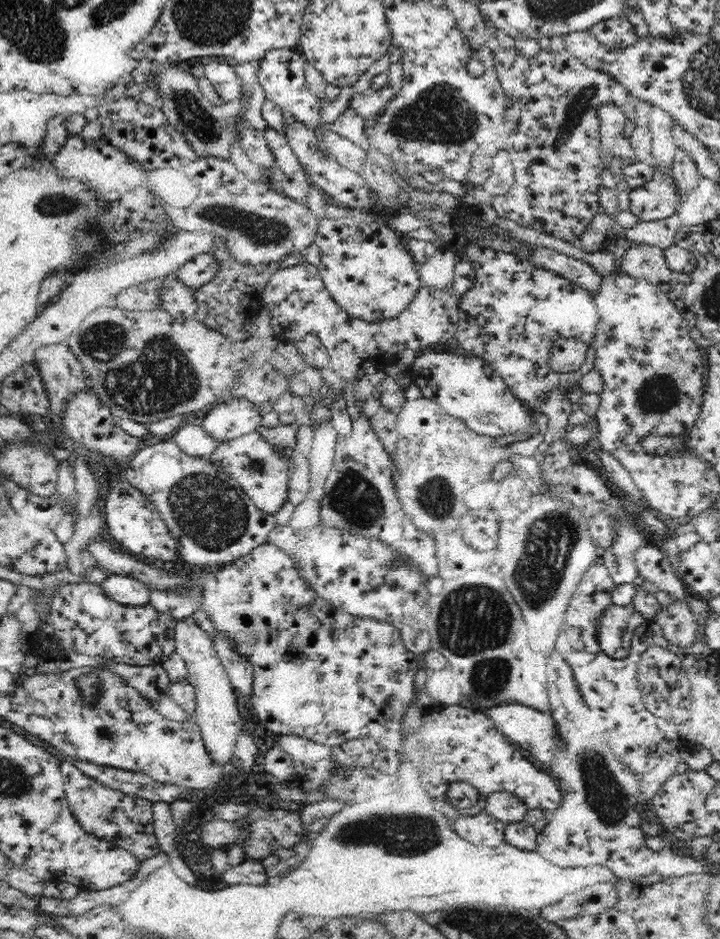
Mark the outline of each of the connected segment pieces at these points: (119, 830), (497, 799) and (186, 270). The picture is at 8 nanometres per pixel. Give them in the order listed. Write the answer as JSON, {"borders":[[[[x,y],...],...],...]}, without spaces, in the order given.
{"borders":[[[[59,757],[58,769],[71,813],[80,826],[94,838],[132,854],[145,867],[151,866],[153,853],[158,849],[157,838],[152,831],[153,804],[102,784],[78,768],[73,759]]],[[[506,791],[490,793],[485,802],[484,812],[503,823],[522,820],[526,817],[529,806],[515,794]]],[[[209,252],[202,253],[186,261],[178,270],[175,270],[174,276],[193,293],[214,278],[217,266],[218,263],[214,261]]]]}

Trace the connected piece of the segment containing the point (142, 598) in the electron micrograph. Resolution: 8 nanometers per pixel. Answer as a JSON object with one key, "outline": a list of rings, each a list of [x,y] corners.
{"outline":[[[102,576],[100,585],[103,593],[118,604],[133,607],[149,603],[150,591],[140,581],[124,576]]]}

